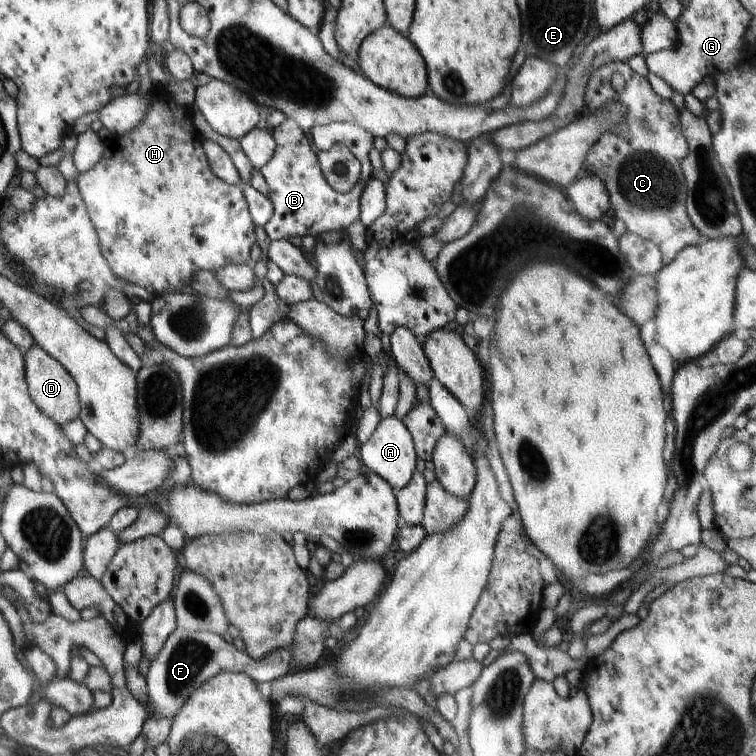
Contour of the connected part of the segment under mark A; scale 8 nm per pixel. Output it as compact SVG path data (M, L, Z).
M395 416L380 419L368 442L358 448L358 457L362 464L372 470L372 473L380 476L394 489L404 488L416 470L417 454L412 435L402 420Z

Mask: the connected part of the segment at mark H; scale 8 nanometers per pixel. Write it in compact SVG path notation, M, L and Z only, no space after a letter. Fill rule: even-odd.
M161 85L150 96L146 114L138 126L125 135L110 136L104 142L102 158L94 168L79 173L75 183L111 271L125 282L160 296L162 292L181 291L198 271L215 274L230 263L251 264L250 251L256 243L256 234L240 186L220 180L211 171L194 128L191 109L176 103Z

